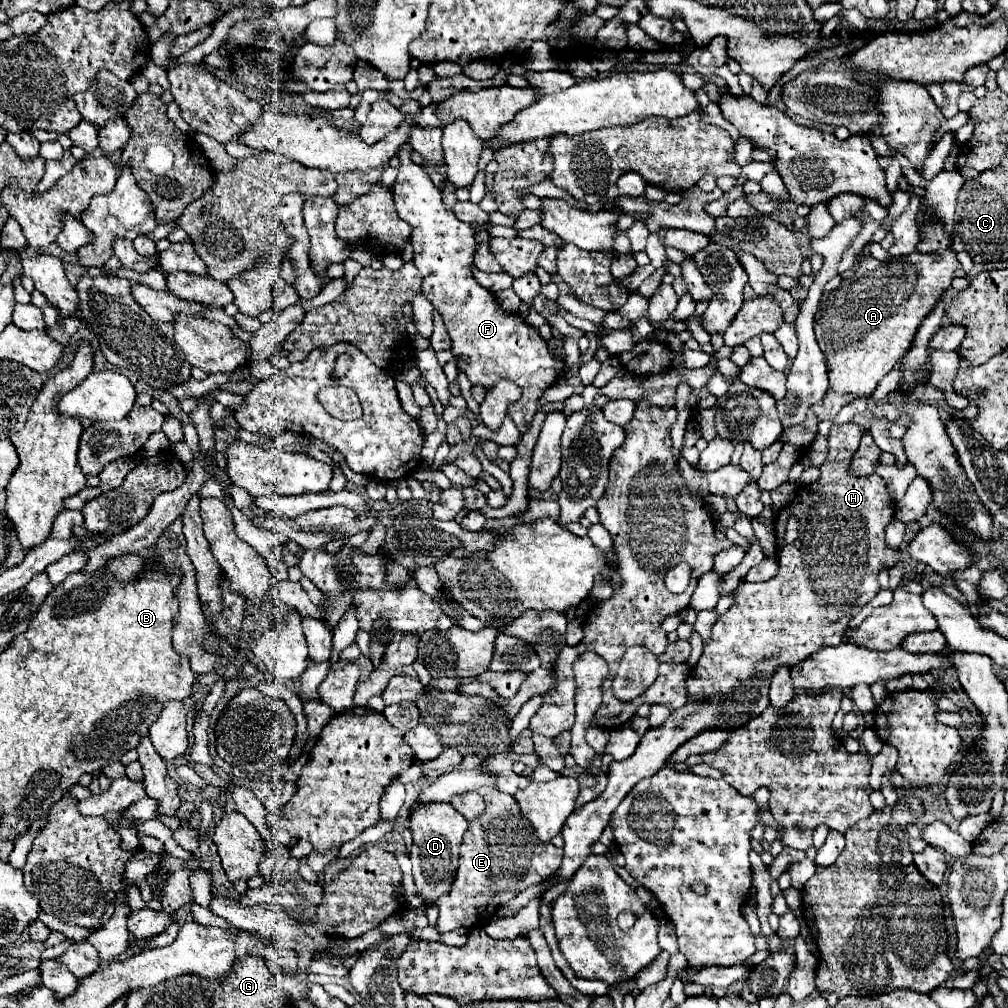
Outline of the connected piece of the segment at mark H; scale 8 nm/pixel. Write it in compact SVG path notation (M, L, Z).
M854 423L834 425L834 431L830 431L830 435L828 435L830 453L821 466L820 479L812 485L804 485L803 490L798 487L794 499L790 501L788 511L790 511L790 515L800 519L800 531L798 531L800 535L792 545L788 545L788 543L780 545L780 549L778 549L780 569L778 569L776 577L772 577L770 581L764 581L764 583L743 581L737 587L734 607L730 607L724 615L720 615L720 619L716 621L716 625L712 629L710 643L704 643L704 653L702 653L698 665L694 667L694 675L688 675L688 681L686 681L688 703L682 709L672 711L670 717L664 721L664 725L648 729L632 757L628 757L626 761L612 761L612 769L608 771L606 791L598 799L576 809L576 813L572 813L572 817L568 817L568 821L564 823L564 829L562 829L562 837L566 841L564 859L562 859L560 869L554 873L554 879L542 885L544 893L552 885L570 879L572 873L576 873L576 869L584 863L584 859L588 855L592 855L592 845L598 843L602 831L610 823L612 811L620 805L620 801L628 795L628 791L638 781L652 777L658 769L662 769L662 765L668 761L668 757L682 743L686 743L688 739L696 737L698 733L702 733L706 729L730 731L730 729L744 727L752 717L758 717L768 707L770 679L778 667L792 669L798 663L802 663L804 659L808 659L810 655L818 653L820 649L840 645L844 629L848 627L848 621L854 617L852 615L854 609L864 607L880 591L876 575L882 567L892 567L906 557L914 557L916 561L930 565L940 577L952 577L954 571L964 571L976 561L976 555L970 549L966 549L958 539L954 539L938 523L932 523L923 528L904 551L900 551L900 549L894 551L886 545L884 527L894 517L894 511L896 511L894 499L890 497L886 483L880 475L860 475L858 477L848 469L848 458L854 457L854 453L858 451L860 437L862 437L860 425L854 425Z

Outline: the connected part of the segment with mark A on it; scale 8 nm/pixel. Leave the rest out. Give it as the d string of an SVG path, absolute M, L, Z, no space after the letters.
M952 249L936 253L910 253L878 261L862 257L852 279L842 281L834 291L822 297L814 331L828 365L828 393L812 405L818 419L834 419L854 397L868 397L876 391L880 379L906 355L922 319L936 307L942 289L950 287L954 277L966 275Z

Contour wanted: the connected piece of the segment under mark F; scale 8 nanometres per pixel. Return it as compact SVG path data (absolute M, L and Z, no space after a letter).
M404 145L398 153L400 169L392 187L394 205L406 223L412 227L410 241L414 245L414 263L424 275L422 293L442 315L444 325L452 337L452 353L460 371L466 373L472 385L492 389L500 379L508 379L522 387L522 399L508 407L510 419L520 433L526 433L530 421L538 413L538 399L548 387L564 375L564 363L554 357L548 343L540 337L538 329L528 325L520 315L506 313L492 291L484 289L474 279L474 231L470 223L458 221L452 209L442 203L442 193L434 187L422 165L410 161L412 147Z

